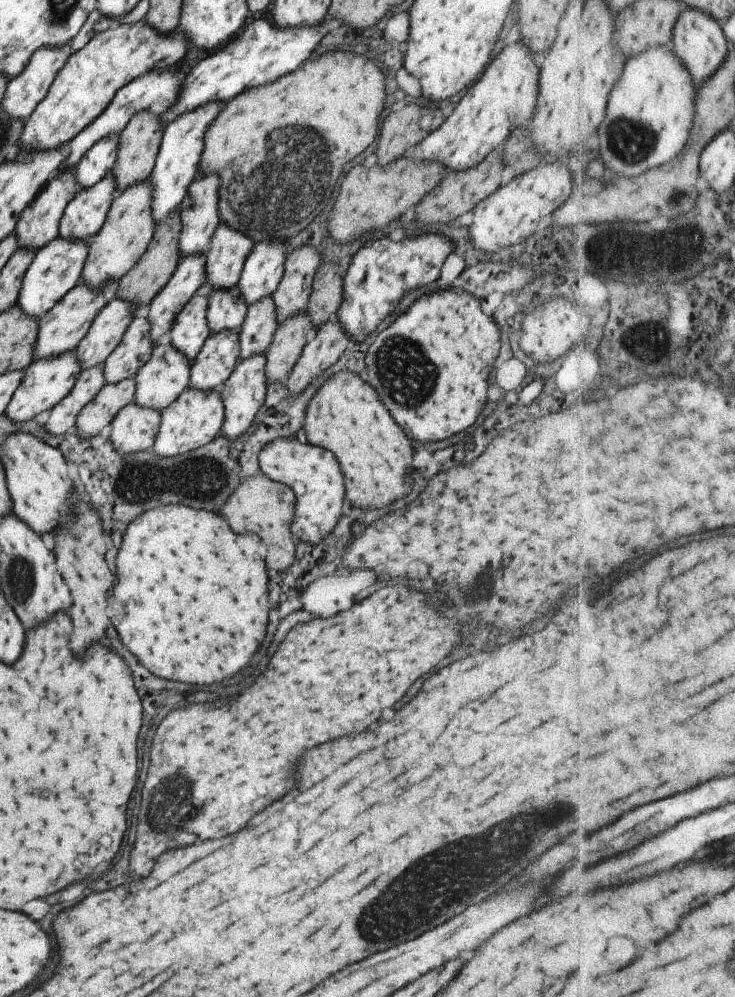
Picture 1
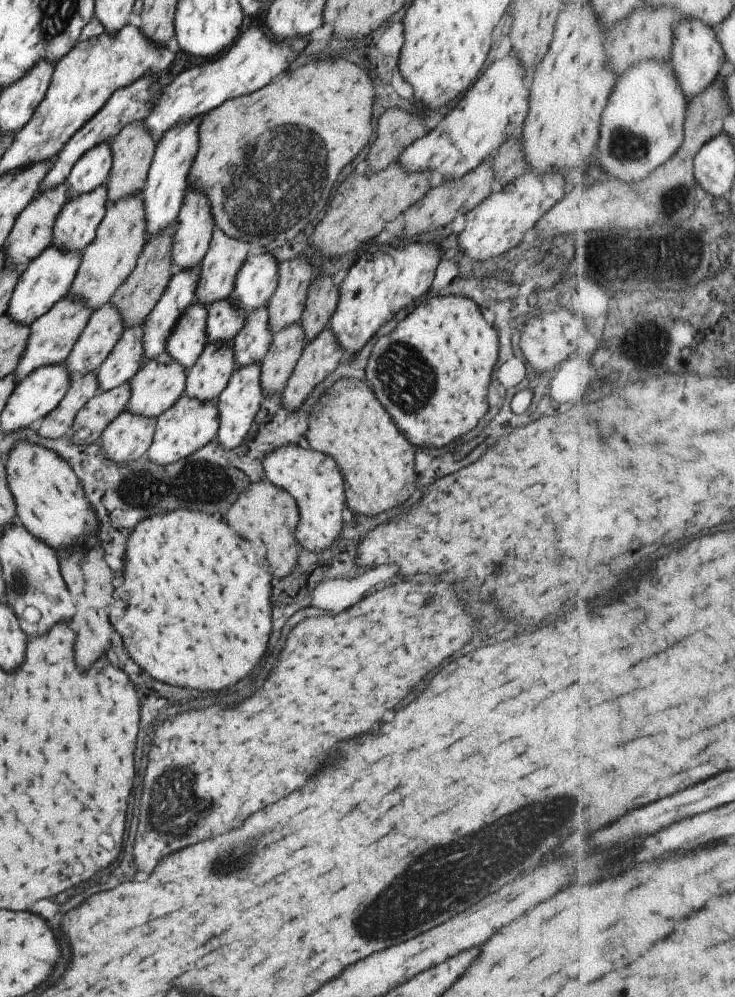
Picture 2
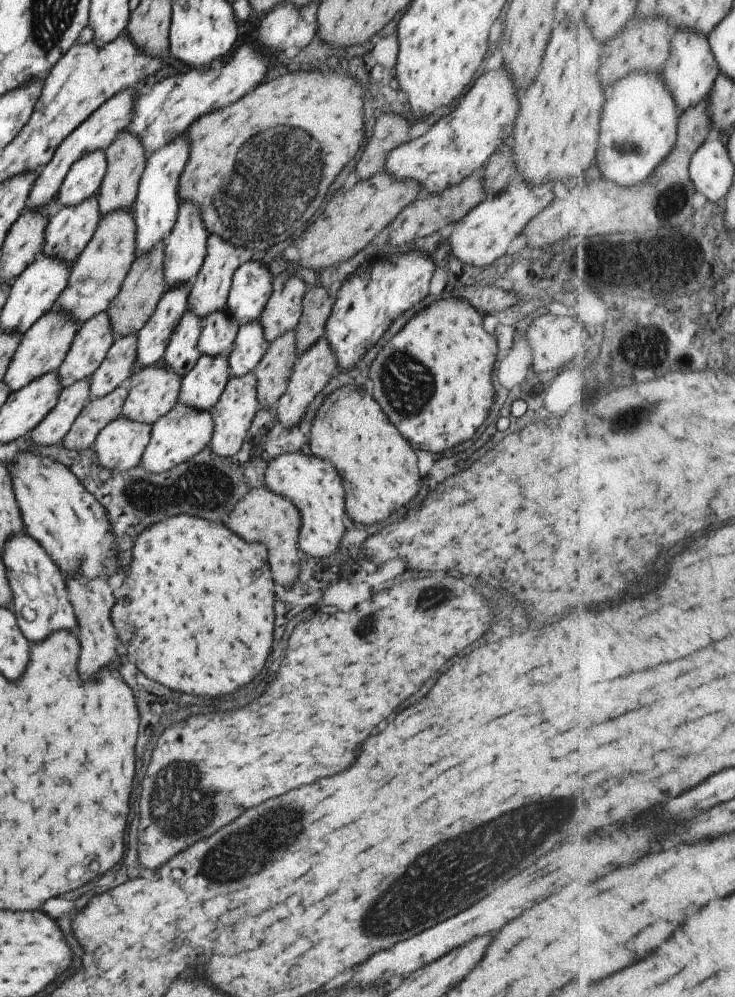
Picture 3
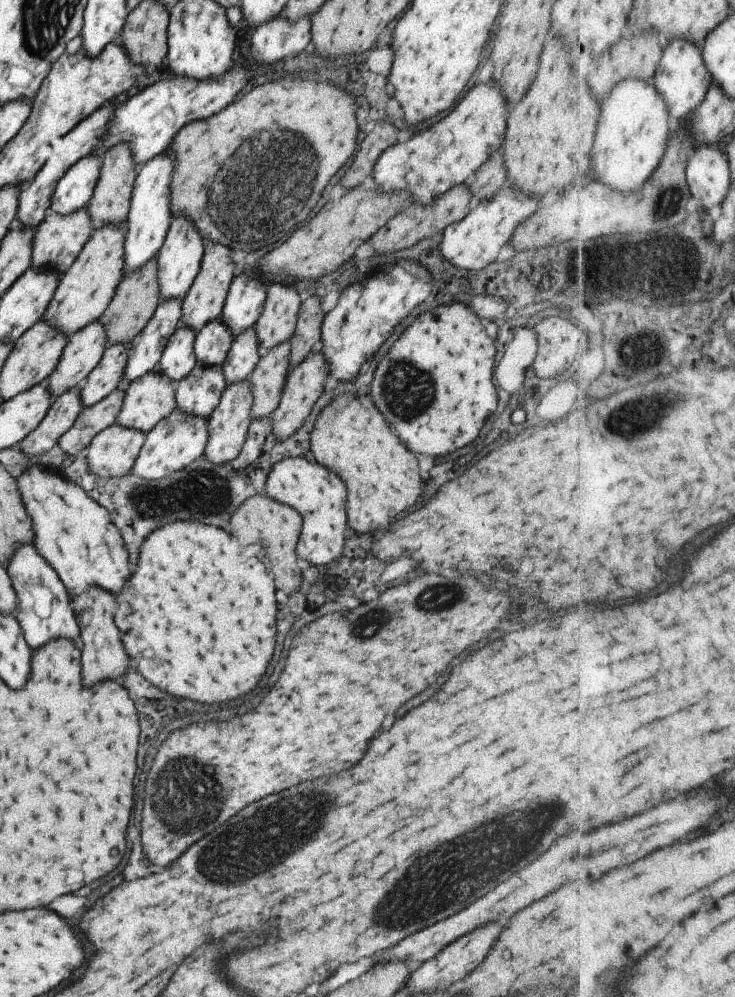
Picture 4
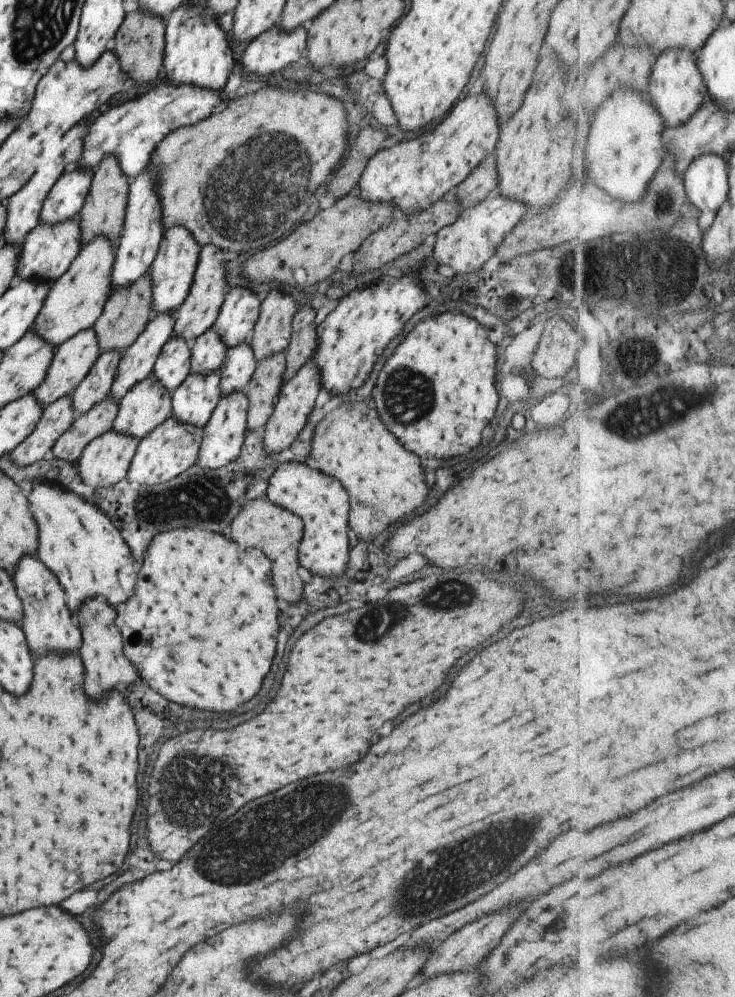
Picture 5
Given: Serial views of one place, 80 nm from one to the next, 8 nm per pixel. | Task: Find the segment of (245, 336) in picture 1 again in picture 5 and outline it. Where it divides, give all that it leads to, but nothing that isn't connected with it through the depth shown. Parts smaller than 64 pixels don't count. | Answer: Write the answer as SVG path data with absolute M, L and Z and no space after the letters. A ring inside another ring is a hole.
M241 342L234 347L227 347L223 362L217 370L222 396L242 391L249 382L255 365L256 360L248 343Z

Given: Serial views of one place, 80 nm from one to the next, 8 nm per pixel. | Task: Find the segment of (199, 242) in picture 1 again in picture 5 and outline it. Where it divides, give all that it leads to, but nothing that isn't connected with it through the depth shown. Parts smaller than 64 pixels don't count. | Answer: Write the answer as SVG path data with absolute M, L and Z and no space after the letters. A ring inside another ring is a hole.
M170 226L164 230L154 259L150 264L149 275L152 284L152 314L175 314L176 308L185 300L197 266L200 246L183 226Z

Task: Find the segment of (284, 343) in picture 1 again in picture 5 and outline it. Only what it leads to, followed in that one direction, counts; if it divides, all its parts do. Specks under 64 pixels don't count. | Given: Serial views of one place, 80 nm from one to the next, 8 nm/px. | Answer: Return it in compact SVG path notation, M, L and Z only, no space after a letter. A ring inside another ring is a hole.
M285 350L279 351L262 361L256 361L251 378L242 390L248 400L246 432L263 430L271 416L283 383L282 374L286 363L284 352Z

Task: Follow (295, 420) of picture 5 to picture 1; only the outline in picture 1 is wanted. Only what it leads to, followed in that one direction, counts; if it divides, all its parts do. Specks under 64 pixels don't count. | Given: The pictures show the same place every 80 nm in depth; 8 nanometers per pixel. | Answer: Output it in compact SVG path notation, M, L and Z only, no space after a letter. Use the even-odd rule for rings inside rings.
M334 316L318 326L315 337L306 342L289 371L285 386L290 393L304 389L322 370L331 366L348 347L349 337Z

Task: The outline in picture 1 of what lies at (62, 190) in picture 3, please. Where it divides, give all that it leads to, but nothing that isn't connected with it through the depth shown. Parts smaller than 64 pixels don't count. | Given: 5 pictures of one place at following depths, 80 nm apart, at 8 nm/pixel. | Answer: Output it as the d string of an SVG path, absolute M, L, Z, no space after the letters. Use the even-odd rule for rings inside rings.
M110 134L100 138L73 165L76 183L81 188L93 186L103 175L111 172L116 161L118 135Z

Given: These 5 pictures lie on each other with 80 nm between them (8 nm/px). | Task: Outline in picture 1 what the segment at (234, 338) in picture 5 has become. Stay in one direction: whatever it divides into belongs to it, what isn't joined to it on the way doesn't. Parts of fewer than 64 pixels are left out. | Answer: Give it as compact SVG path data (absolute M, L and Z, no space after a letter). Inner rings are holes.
M273 239L256 242L251 247L237 284L247 305L270 296L279 284L287 256L285 243Z

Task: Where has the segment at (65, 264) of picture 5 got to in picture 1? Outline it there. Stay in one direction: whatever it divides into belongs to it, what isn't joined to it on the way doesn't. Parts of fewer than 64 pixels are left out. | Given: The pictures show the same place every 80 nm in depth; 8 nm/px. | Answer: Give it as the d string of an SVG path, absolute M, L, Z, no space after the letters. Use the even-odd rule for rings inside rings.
M112 172L103 175L93 186L82 188L67 203L58 222L58 236L65 240L88 240L100 228L116 195Z

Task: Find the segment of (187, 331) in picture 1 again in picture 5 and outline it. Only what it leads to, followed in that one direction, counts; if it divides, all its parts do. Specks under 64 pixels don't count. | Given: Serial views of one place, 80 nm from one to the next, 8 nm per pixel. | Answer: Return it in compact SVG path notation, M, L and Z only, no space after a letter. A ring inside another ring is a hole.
M171 336L161 347L151 375L171 394L190 373L190 343L182 336Z

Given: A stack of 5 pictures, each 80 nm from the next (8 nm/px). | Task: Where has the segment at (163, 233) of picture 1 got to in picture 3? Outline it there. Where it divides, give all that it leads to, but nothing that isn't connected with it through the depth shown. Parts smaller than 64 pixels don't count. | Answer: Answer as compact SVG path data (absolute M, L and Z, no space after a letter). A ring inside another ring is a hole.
M164 240L159 241L147 252L139 253L134 258L117 294L111 299L109 306L106 308L107 316L110 318L112 334L115 338L131 333L135 335L153 314L158 300L166 290L162 271L163 259Z

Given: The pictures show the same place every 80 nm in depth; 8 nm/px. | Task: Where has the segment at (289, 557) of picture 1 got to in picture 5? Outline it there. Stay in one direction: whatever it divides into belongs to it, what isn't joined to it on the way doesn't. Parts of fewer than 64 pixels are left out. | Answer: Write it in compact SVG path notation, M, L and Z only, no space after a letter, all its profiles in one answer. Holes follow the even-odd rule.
M259 497L244 503L232 520L231 540L243 548L245 546L259 548L271 560L275 596L283 598L289 604L297 602L303 588L297 576L297 549L303 534L302 520L291 511L273 504L269 499Z

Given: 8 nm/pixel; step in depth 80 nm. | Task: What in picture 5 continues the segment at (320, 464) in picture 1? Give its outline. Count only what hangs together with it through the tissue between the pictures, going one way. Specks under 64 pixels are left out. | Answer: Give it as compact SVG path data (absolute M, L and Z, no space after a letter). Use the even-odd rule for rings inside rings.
M295 461L284 462L281 466L278 466L268 478L268 485L266 486L266 498L273 504L283 507L293 514L296 514L302 520L302 537L298 544L297 558L299 564L306 568L312 575L317 574L319 576L341 576L343 572L345 574L345 565L347 562L347 546L349 540L347 540L347 492L339 486L340 482L333 480L333 478L327 478L325 474L317 469L311 469L304 463L298 463Z

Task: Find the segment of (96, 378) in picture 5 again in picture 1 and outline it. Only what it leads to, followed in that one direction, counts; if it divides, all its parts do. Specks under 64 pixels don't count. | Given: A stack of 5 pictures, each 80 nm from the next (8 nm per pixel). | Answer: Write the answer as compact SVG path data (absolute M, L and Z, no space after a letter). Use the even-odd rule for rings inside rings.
M134 316L119 344L101 363L104 384L113 384L133 377L139 367L147 362L152 348L148 320L145 316Z

